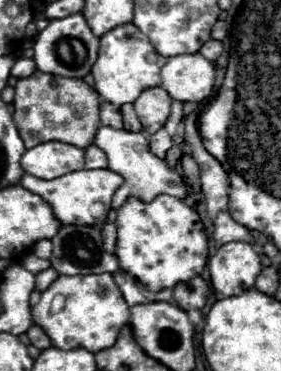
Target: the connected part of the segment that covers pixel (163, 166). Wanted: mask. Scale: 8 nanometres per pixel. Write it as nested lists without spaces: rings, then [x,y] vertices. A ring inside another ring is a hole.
[[[101,127],[95,135],[95,141],[93,141],[99,149],[105,151],[107,159],[109,159],[109,169],[119,173],[125,183],[115,191],[113,195],[113,209],[119,209],[127,199],[135,197],[139,201],[153,201],[157,195],[173,195],[173,197],[179,197],[179,199],[185,199],[187,195],[187,183],[183,181],[183,177],[171,169],[167,165],[165,159],[159,159],[155,157],[151,151],[149,151],[149,145],[147,145],[147,137],[143,131],[139,133],[131,133],[131,131],[125,131],[125,129],[111,129],[111,127]]]

